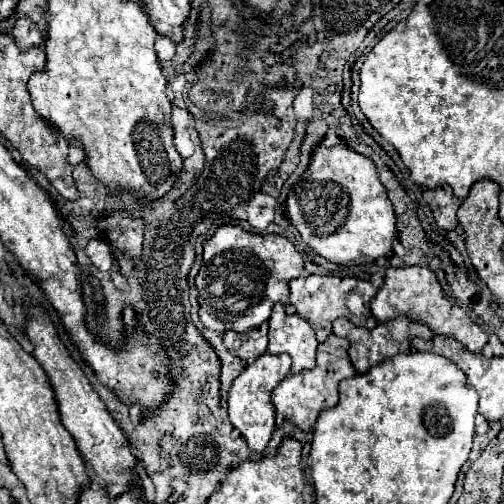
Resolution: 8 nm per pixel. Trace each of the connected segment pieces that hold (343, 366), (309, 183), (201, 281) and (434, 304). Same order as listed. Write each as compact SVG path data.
M335 334L331 338L327 338L325 342L321 342L319 348L317 348L315 368L305 370L301 374L287 376L279 382L279 388L273 388L271 400L277 408L277 412L283 414L287 420L295 422L301 430L309 432L313 428L319 412L323 408L333 408L337 404L337 400L339 400L339 396L337 396L339 382L357 374L351 360L349 360L349 356L347 356L347 348L349 348L349 342L345 338L335 336Z
M319 144L309 168L291 186L285 208L303 242L329 262L367 264L391 254L391 242L397 234L391 200L377 178L375 164L349 146L325 148Z
M219 226L217 232L203 244L203 266L197 274L197 290L199 290L199 318L205 328L225 334L227 330L233 332L247 332L257 328L259 324L267 322L271 316L273 304L281 302L287 314L295 314L295 308L289 304L289 280L299 278L303 274L303 258L295 250L295 246L279 234L253 234L245 232L239 226Z
M401 266L401 268L387 268L385 282L379 288L377 296L371 300L371 310L377 322L387 322L395 316L407 314L411 320L417 320L421 324L427 324L433 334L445 334L457 338L463 346L467 346L471 352L481 352L487 344L487 332L481 330L461 306L455 306L445 296L435 272L425 266Z

